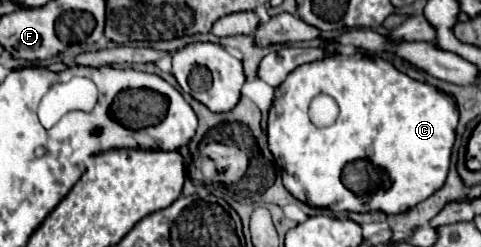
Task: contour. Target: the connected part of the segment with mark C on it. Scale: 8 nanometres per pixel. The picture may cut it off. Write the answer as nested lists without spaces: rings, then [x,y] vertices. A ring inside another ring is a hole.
[[[338,52],[334,56],[324,56],[322,60],[302,64],[286,76],[286,80],[276,88],[276,98],[269,109],[266,133],[268,148],[276,164],[282,168],[284,186],[294,198],[310,206],[328,208],[334,212],[352,210],[356,213],[382,211],[386,214],[400,214],[426,200],[444,184],[450,166],[452,144],[456,138],[456,124],[458,108],[450,94],[444,94],[424,82],[412,80],[380,56],[362,56],[360,52],[342,56]],[[320,92],[332,96],[340,106],[340,116],[330,128],[316,128],[308,118],[308,104]],[[360,158],[370,160],[388,172],[392,178],[388,194],[348,194],[348,188],[344,188],[340,180],[340,168]]]

